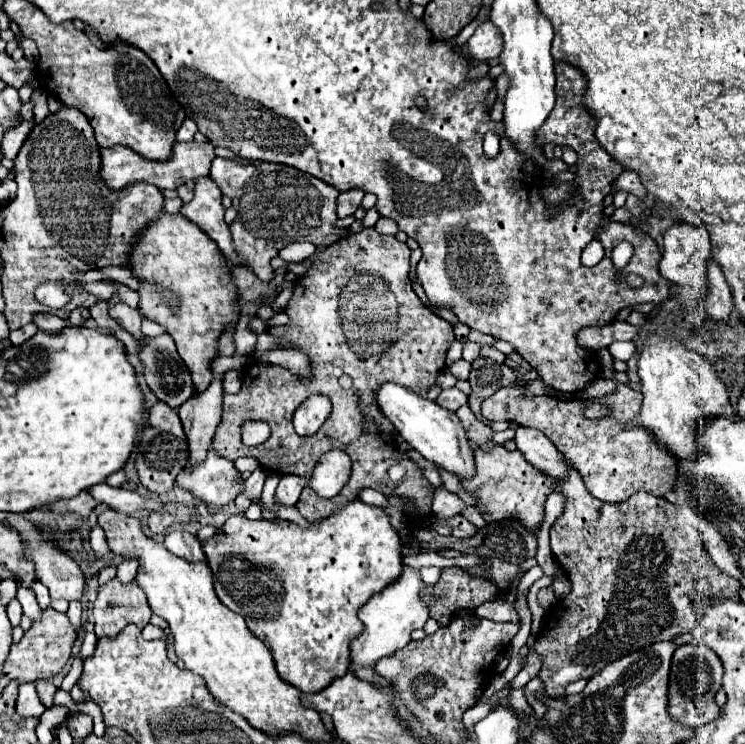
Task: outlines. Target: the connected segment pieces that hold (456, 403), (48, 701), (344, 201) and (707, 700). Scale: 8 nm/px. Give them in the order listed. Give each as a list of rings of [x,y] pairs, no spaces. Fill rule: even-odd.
[[[449,388],[449,390],[443,390],[437,398],[437,404],[445,410],[451,410],[451,412],[457,412],[463,404],[467,404],[467,396],[463,392],[459,392],[457,388]]]
[[[39,680],[39,682],[35,682],[35,686],[37,686],[37,692],[39,692],[39,698],[41,698],[43,706],[51,708],[53,706],[53,696],[57,692],[57,686],[53,682],[47,682],[47,680]]]
[[[349,190],[349,192],[341,192],[339,194],[339,204],[337,204],[337,216],[339,218],[347,218],[351,214],[357,212],[361,200],[363,200],[363,192],[361,190]]]
[[[701,644],[679,646],[673,654],[671,676],[669,676],[669,716],[683,722],[689,728],[699,728],[719,718],[719,706],[715,704],[715,692],[721,688],[723,664],[713,650]]]

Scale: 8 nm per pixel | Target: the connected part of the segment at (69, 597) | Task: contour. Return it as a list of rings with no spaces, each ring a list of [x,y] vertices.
[[[9,514],[9,524],[13,524],[13,528],[17,528],[21,532],[21,536],[25,536],[25,542],[27,542],[25,556],[35,562],[37,578],[49,588],[51,598],[53,600],[65,598],[67,602],[81,600],[83,590],[85,590],[85,576],[83,576],[79,564],[75,560],[71,560],[67,554],[63,554],[61,550],[57,550],[51,542],[45,542],[45,538],[41,538],[41,534],[31,526],[31,522],[25,520],[21,514]]]

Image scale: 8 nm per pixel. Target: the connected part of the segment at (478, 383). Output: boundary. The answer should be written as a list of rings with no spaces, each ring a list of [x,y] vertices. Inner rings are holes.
[[[477,358],[471,364],[471,374],[469,374],[469,384],[471,384],[471,396],[469,396],[469,408],[473,410],[473,414],[489,425],[492,430],[501,432],[508,428],[509,422],[490,422],[481,416],[481,402],[485,398],[489,398],[491,394],[495,394],[499,388],[513,384],[515,372],[511,368],[507,368],[505,364],[497,364],[489,358]]]

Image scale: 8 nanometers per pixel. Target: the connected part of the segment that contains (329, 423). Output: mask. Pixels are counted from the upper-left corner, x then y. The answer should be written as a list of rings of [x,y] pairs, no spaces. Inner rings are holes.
[[[365,228],[361,232],[361,238],[355,238],[355,234],[345,236],[341,242],[335,242],[327,250],[315,254],[313,266],[301,278],[303,292],[295,292],[285,308],[285,314],[291,318],[291,322],[287,326],[269,328],[269,334],[301,346],[301,350],[313,362],[313,378],[309,382],[299,382],[285,368],[271,364],[253,364],[247,370],[241,390],[237,394],[223,396],[223,420],[213,438],[213,450],[217,450],[219,456],[229,458],[231,462],[241,456],[253,456],[263,468],[267,468],[267,472],[295,474],[307,480],[311,480],[313,468],[321,454],[333,448],[349,454],[353,462],[353,474],[339,496],[321,498],[311,486],[303,488],[303,500],[297,502],[297,510],[309,522],[319,522],[333,516],[347,502],[357,500],[359,492],[365,488],[379,490],[385,496],[405,498],[405,514],[409,518],[429,518],[433,514],[433,486],[421,474],[421,468],[405,452],[399,452],[393,446],[395,428],[381,412],[375,394],[383,382],[397,382],[413,390],[415,394],[427,396],[429,388],[435,384],[437,374],[445,366],[445,354],[449,346],[455,340],[453,326],[447,320],[435,316],[413,292],[411,280],[407,276],[411,254],[409,246],[399,242],[395,236],[383,236],[375,232],[375,228]],[[353,272],[369,272],[379,276],[397,298],[399,320],[395,328],[395,338],[389,338],[389,344],[393,346],[389,354],[367,352],[367,356],[361,358],[361,352],[355,352],[355,342],[349,342],[349,336],[345,338],[345,318],[341,318],[339,314],[339,296],[343,288],[353,280]],[[325,306],[337,306],[337,314],[331,314],[331,310],[327,310]],[[311,394],[329,396],[333,410],[325,424],[313,436],[297,436],[297,432],[293,430],[293,414]],[[245,420],[267,422],[271,426],[269,440],[261,446],[245,448],[241,444],[241,424]],[[399,462],[409,462],[413,470],[409,470],[409,474],[405,474],[399,482],[391,482],[387,470]]]

